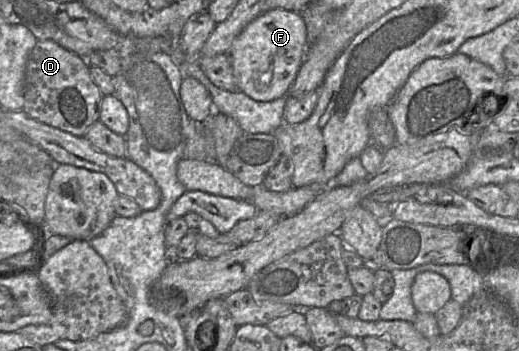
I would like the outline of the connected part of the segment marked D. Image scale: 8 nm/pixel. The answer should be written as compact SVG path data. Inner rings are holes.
M37 40L28 55L24 76L24 106L22 110L28 116L72 135L84 136L88 127L99 118L102 97L102 93L92 80L85 58L61 47L53 40Z

